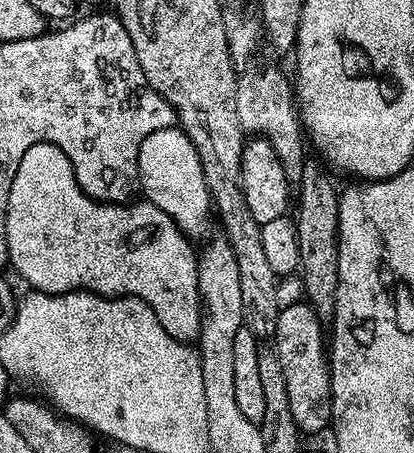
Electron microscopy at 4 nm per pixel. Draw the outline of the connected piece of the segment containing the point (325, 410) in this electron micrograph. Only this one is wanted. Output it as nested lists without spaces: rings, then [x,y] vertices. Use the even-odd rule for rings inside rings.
[[[285,304],[278,315],[274,344],[276,354],[282,363],[282,375],[286,375],[286,395],[290,398],[290,415],[294,415],[294,423],[300,428],[301,434],[320,433],[332,423],[332,370],[330,357],[326,352],[326,333],[322,330],[320,316],[313,311],[311,305]]]

